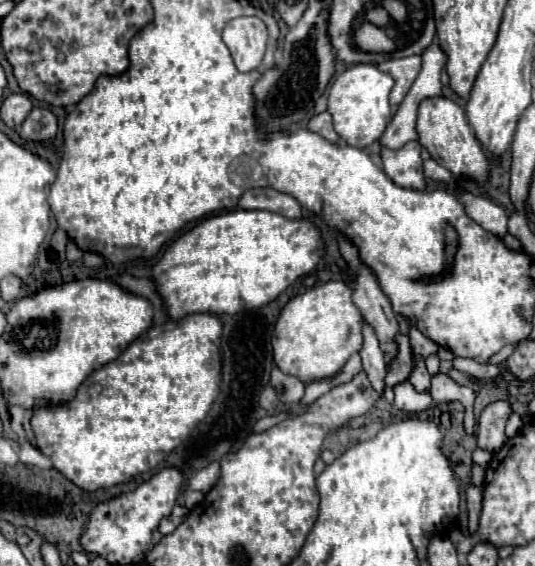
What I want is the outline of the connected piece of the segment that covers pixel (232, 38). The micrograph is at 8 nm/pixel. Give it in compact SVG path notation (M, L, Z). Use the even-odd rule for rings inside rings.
M234 18L226 24L222 34L234 64L240 72L258 68L258 18Z

